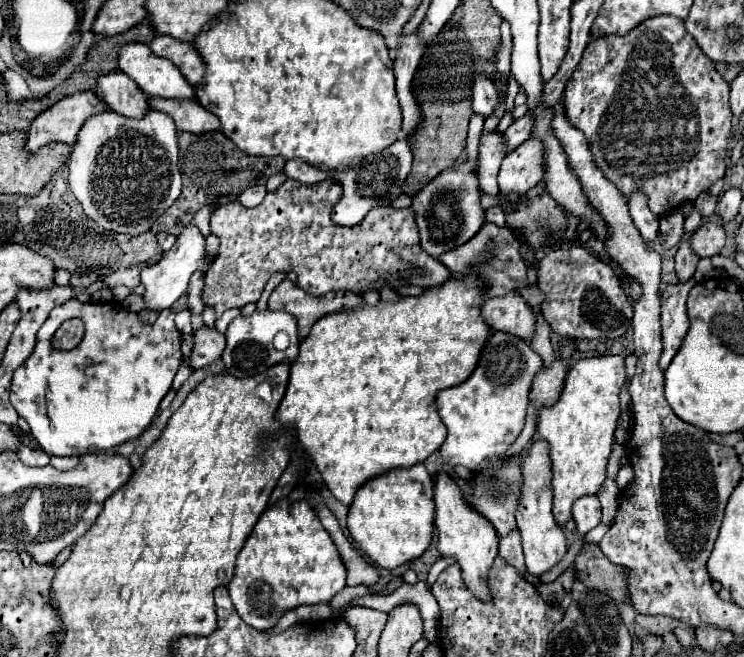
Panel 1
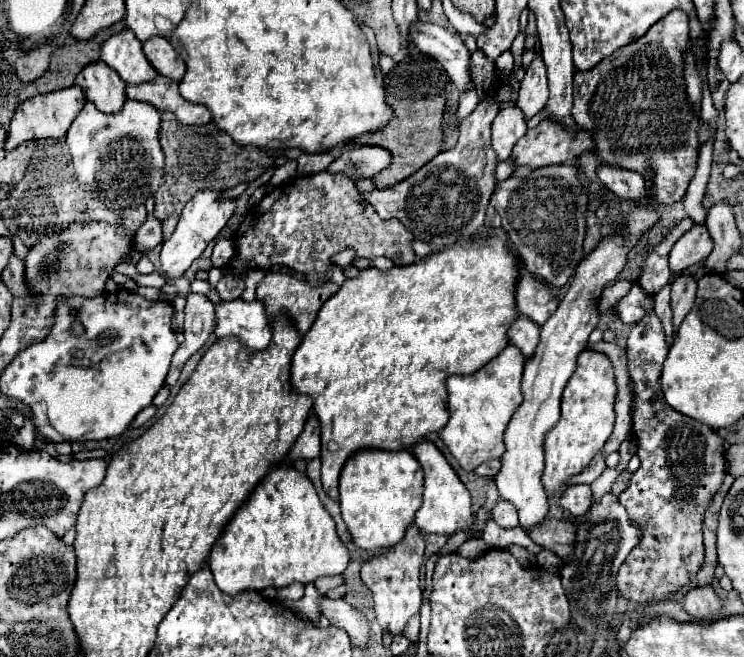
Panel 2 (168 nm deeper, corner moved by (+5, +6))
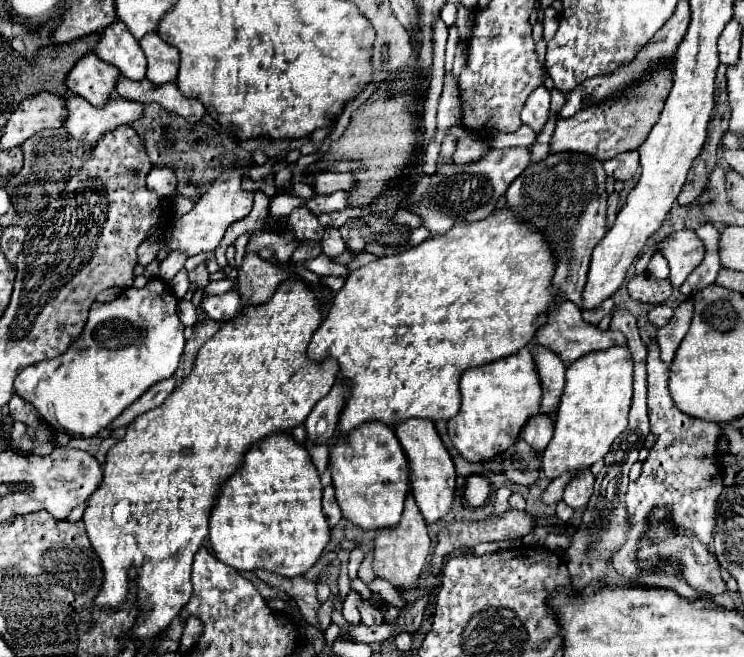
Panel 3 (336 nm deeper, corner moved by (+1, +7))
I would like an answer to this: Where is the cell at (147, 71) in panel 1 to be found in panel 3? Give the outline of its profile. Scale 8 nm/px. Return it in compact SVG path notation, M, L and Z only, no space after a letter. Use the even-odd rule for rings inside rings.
M120 20L102 32L102 38L94 52L100 60L116 66L122 76L130 80L146 78L146 56L138 40Z

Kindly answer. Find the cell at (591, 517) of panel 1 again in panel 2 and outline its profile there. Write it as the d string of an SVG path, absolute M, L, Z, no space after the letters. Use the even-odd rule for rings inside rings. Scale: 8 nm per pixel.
M590 485L568 487L566 493L560 497L560 505L562 505L562 509L570 511L574 517L584 515L592 505L592 489L590 489Z

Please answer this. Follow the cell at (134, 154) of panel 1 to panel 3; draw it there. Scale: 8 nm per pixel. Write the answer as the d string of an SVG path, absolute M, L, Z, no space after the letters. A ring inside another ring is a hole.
M68 96L68 118L64 122L72 138L88 148L94 148L106 132L116 130L122 124L132 124L144 116L144 106L120 96L112 96L104 108L92 106L82 96Z

